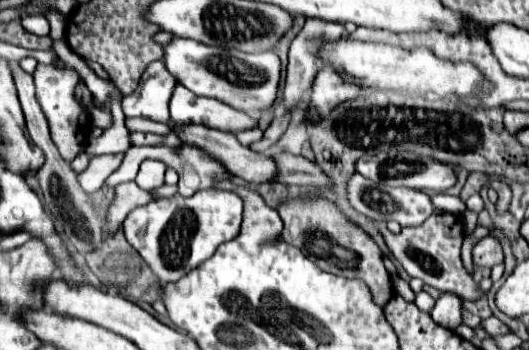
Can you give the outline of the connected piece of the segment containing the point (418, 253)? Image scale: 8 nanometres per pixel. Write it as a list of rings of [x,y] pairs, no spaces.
[[[436,210],[436,214],[432,214],[424,224],[402,228],[400,234],[392,234],[388,228],[380,228],[380,230],[390,252],[412,278],[420,278],[424,284],[440,292],[456,294],[462,300],[478,300],[490,290],[492,280],[484,280],[482,284],[476,284],[472,274],[462,264],[462,258],[460,258],[460,246],[464,240],[462,214]]]

